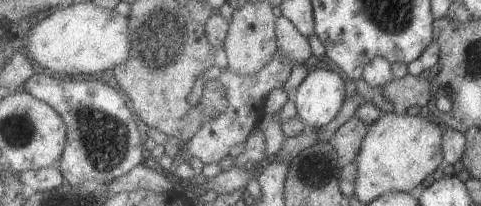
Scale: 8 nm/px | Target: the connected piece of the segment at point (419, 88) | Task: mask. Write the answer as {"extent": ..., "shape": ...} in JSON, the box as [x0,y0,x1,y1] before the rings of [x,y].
{"extent":[383,73,432,108],"shape":[[[412,73],[404,78],[396,78],[383,88],[383,96],[394,105],[402,105],[404,108],[429,106],[432,96],[430,90],[431,78],[414,76]]]}

